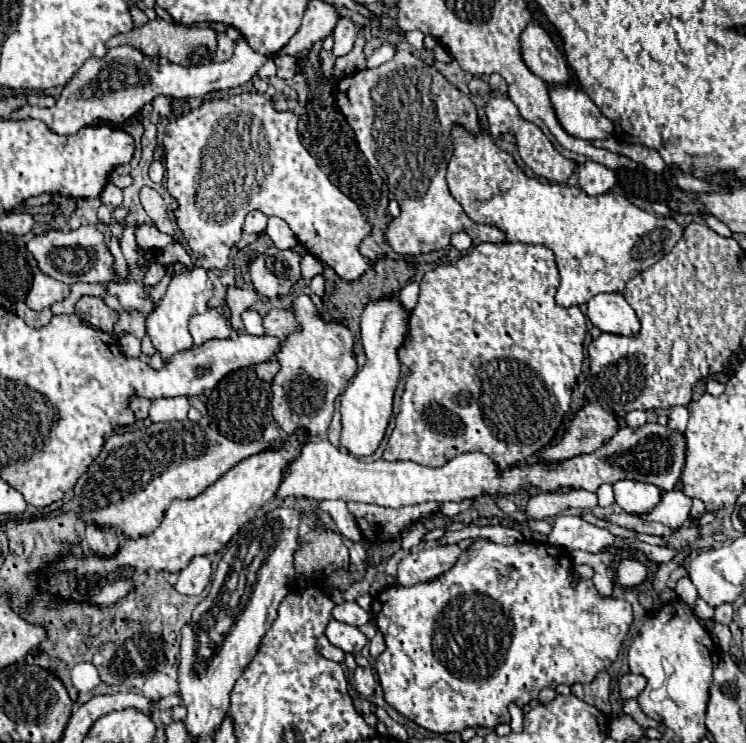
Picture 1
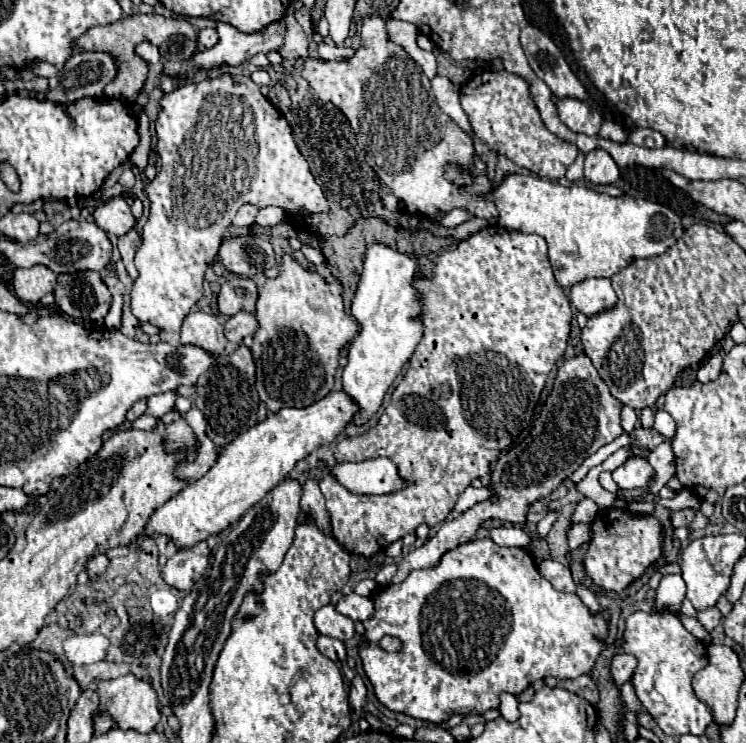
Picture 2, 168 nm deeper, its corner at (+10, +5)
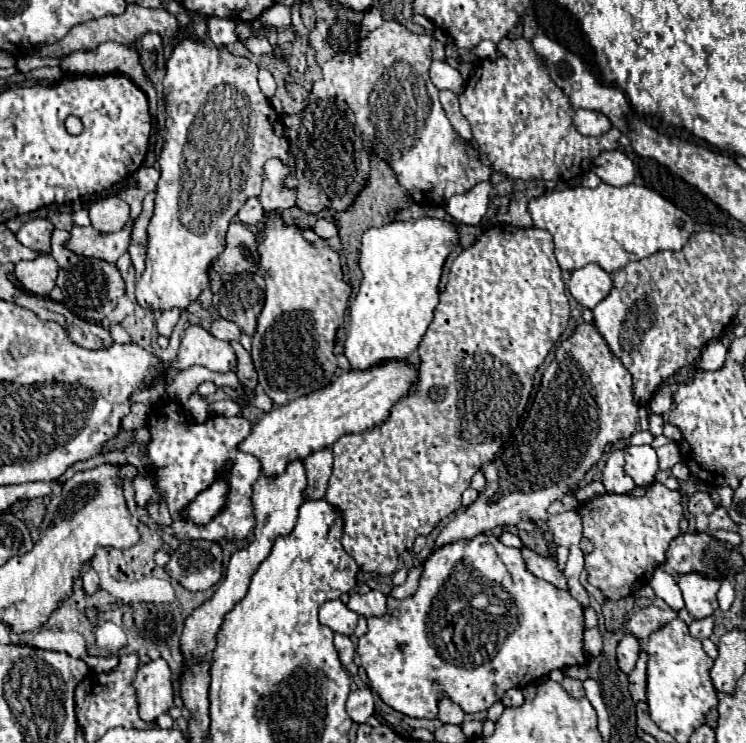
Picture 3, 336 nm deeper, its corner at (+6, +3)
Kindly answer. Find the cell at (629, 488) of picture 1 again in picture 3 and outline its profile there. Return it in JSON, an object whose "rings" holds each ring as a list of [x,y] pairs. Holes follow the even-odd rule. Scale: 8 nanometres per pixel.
{"rings":[[[650,445],[640,447],[626,447],[626,475],[632,477],[632,481],[640,487],[650,487],[658,473],[658,457],[656,451]]]}

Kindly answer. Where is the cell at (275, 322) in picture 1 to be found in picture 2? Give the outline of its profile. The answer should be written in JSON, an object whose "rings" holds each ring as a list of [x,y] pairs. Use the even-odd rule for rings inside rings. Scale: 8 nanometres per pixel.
{"rings":[[[236,313],[224,323],[224,335],[232,343],[242,343],[246,335],[254,335],[256,331],[256,317],[254,313]]]}

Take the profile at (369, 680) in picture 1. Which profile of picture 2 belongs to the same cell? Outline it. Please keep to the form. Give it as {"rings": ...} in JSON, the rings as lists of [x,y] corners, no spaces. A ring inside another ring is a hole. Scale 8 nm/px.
{"rings":[[[356,675],[350,685],[350,707],[354,711],[360,711],[366,705],[366,685],[364,681]]]}

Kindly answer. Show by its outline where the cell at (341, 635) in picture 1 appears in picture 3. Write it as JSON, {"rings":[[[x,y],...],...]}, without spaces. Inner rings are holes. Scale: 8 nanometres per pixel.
{"rings":[[[334,599],[334,601],[326,601],[322,605],[320,623],[330,627],[334,633],[350,637],[358,623],[358,615],[354,611],[350,611],[340,599]]]}

